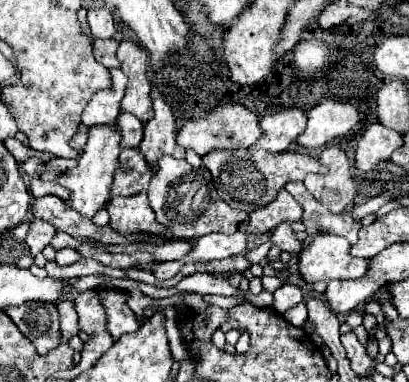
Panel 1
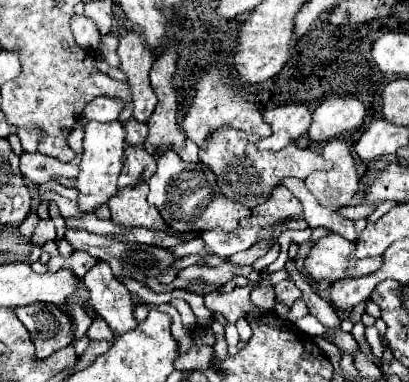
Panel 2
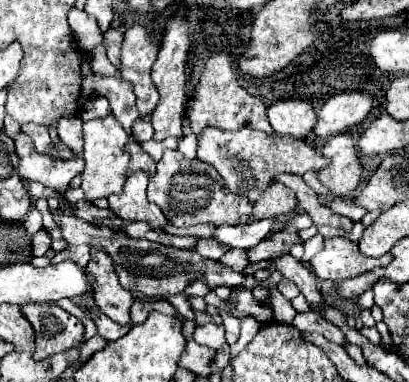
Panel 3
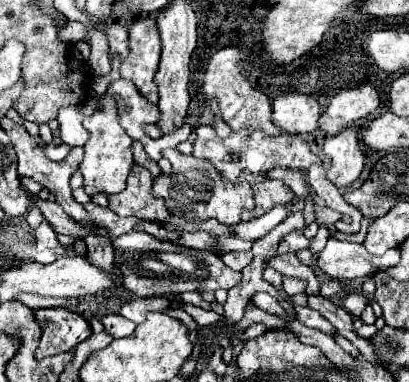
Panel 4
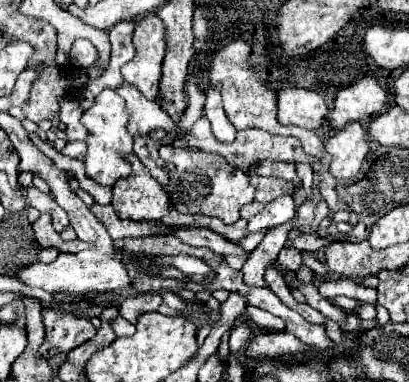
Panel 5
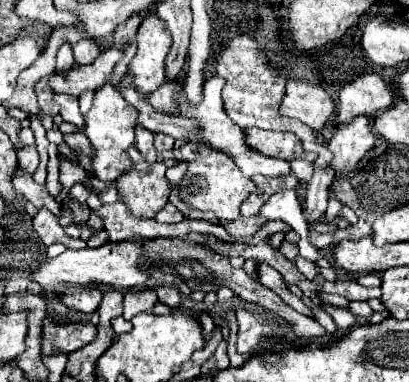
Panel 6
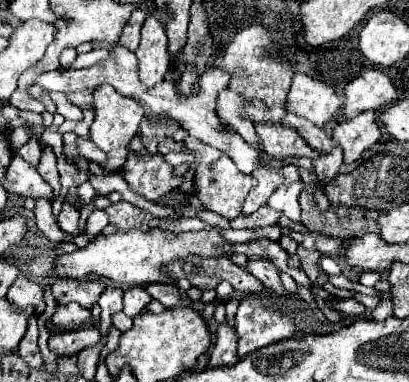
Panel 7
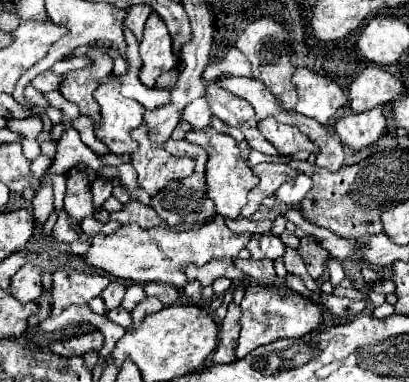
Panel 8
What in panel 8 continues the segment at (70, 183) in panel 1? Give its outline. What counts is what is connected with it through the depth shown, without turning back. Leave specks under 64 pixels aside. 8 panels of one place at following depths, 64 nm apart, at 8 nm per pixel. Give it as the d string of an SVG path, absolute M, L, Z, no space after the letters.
M108 80L94 90L94 98L100 104L100 122L94 126L98 140L106 144L112 154L132 154L136 142L130 138L130 132L142 124L144 106L136 100L120 96L116 90L116 80Z

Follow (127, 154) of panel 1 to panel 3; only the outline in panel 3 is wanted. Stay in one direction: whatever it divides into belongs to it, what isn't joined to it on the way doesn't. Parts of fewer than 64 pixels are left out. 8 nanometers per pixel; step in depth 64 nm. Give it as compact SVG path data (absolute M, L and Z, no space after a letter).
M130 142L128 144L128 154L130 154L130 162L128 162L128 170L126 170L126 176L138 172L138 170L144 170L148 172L150 176L156 172L156 162L142 150L140 144L136 142Z

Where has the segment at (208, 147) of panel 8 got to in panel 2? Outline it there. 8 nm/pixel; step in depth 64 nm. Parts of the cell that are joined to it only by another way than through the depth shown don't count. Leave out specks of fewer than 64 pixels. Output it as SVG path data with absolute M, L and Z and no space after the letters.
M168 150L158 158L158 170L148 182L150 194L148 202L158 208L166 226L176 232L208 232L208 230L226 230L232 232L238 228L240 218L250 216L250 210L242 204L220 196L216 176L202 162L190 164L184 162L176 152Z

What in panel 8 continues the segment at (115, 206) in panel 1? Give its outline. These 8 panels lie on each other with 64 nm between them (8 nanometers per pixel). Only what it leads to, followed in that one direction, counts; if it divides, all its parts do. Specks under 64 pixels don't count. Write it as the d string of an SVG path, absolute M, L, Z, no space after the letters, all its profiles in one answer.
M144 124L132 134L138 144L136 154L132 154L132 166L138 174L138 186L150 196L158 194L170 180L182 180L194 172L192 158L176 158L164 152L162 146L152 146L148 138L148 128Z

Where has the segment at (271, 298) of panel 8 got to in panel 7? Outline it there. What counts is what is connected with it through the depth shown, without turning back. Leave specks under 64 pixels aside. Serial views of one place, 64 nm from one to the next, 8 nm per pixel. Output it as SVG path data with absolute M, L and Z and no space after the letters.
M254 298L240 300L236 312L240 358L272 342L286 340L296 332L296 326L282 312L274 308L266 308L262 304L264 304L262 300L254 300Z

